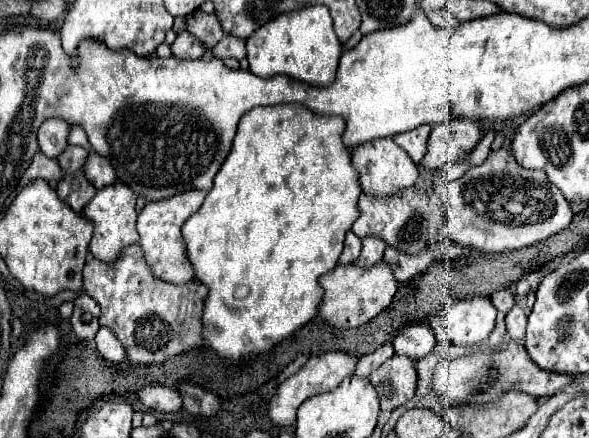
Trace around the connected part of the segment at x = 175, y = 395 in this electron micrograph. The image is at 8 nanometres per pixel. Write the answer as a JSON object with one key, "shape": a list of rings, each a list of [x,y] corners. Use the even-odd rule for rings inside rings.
{"shape":[[[147,384],[137,390],[137,398],[143,406],[157,412],[175,412],[181,408],[181,396],[177,390],[171,390],[161,384]]]}

